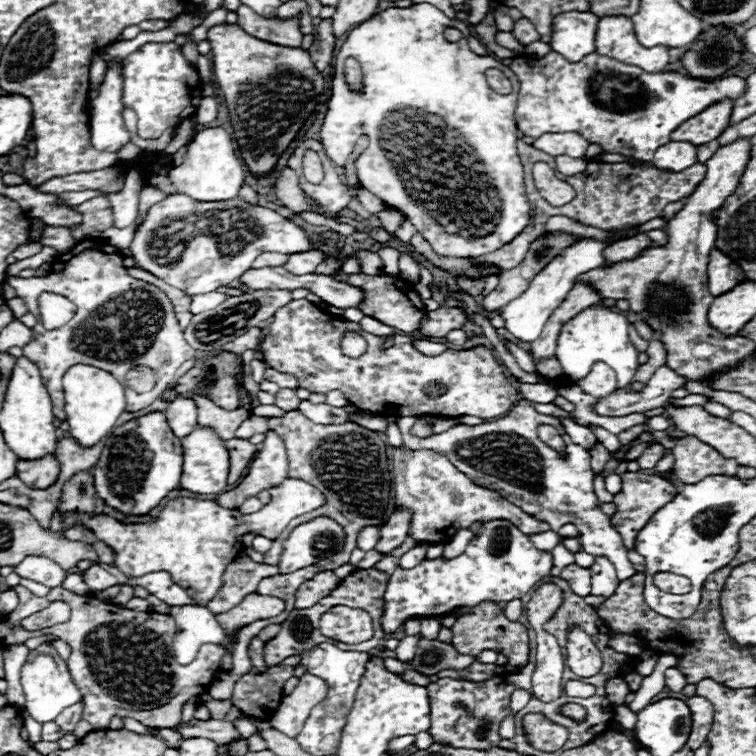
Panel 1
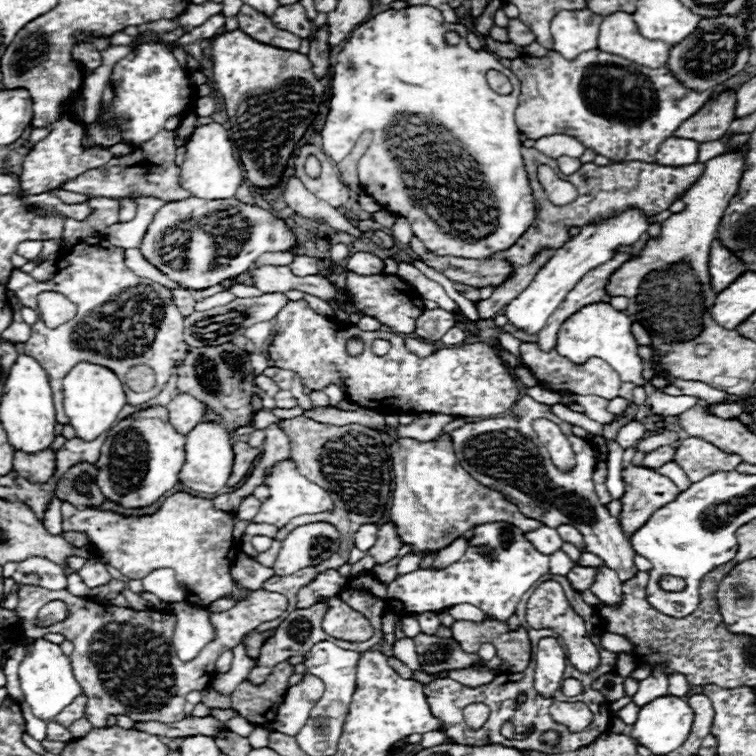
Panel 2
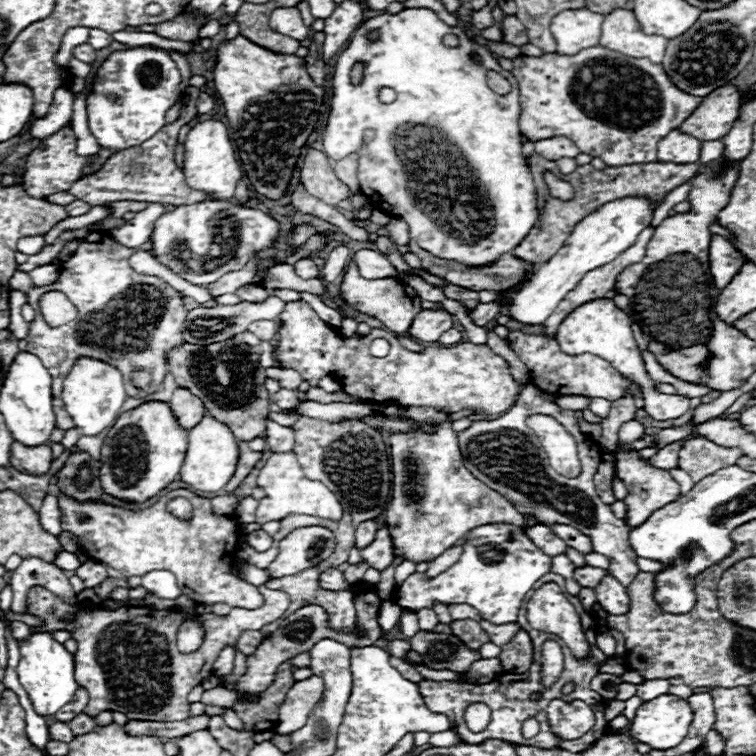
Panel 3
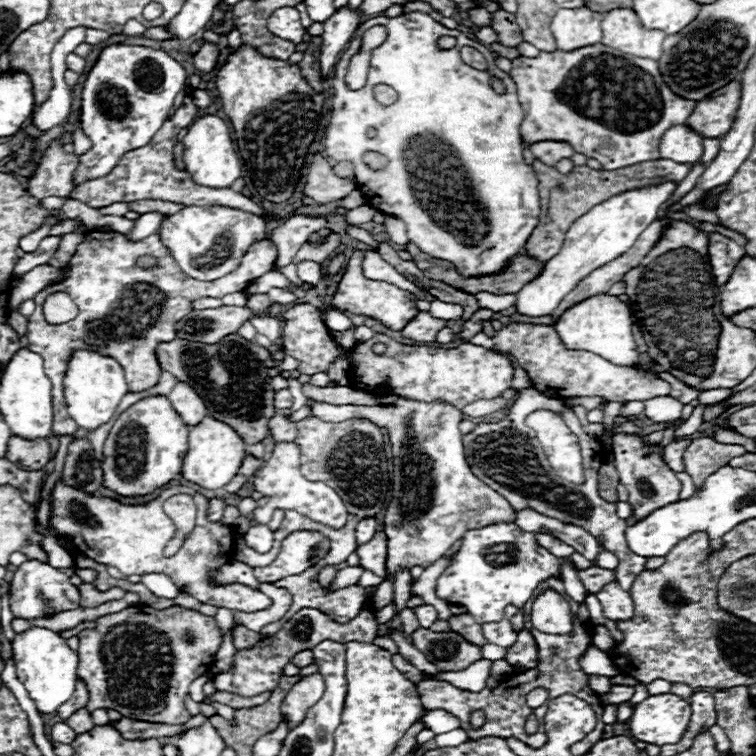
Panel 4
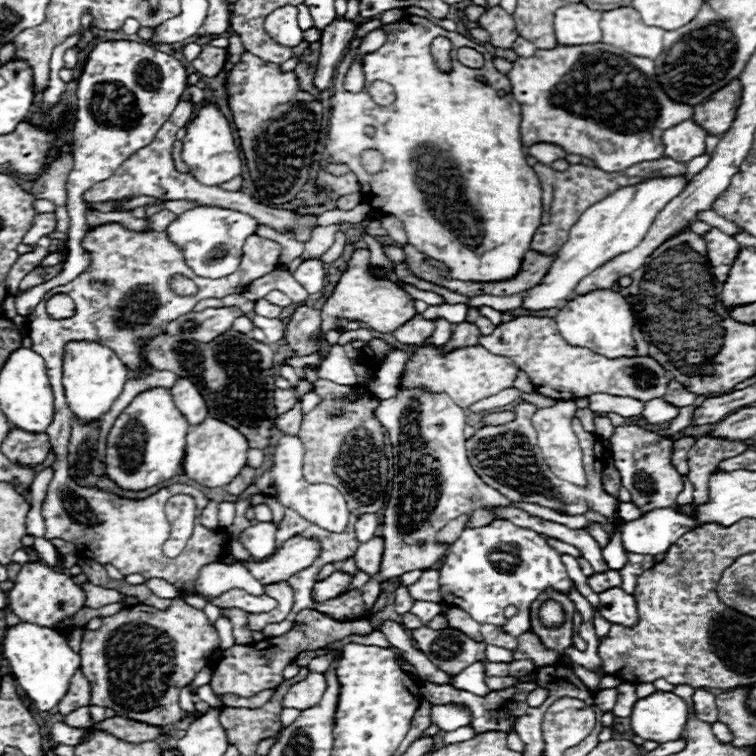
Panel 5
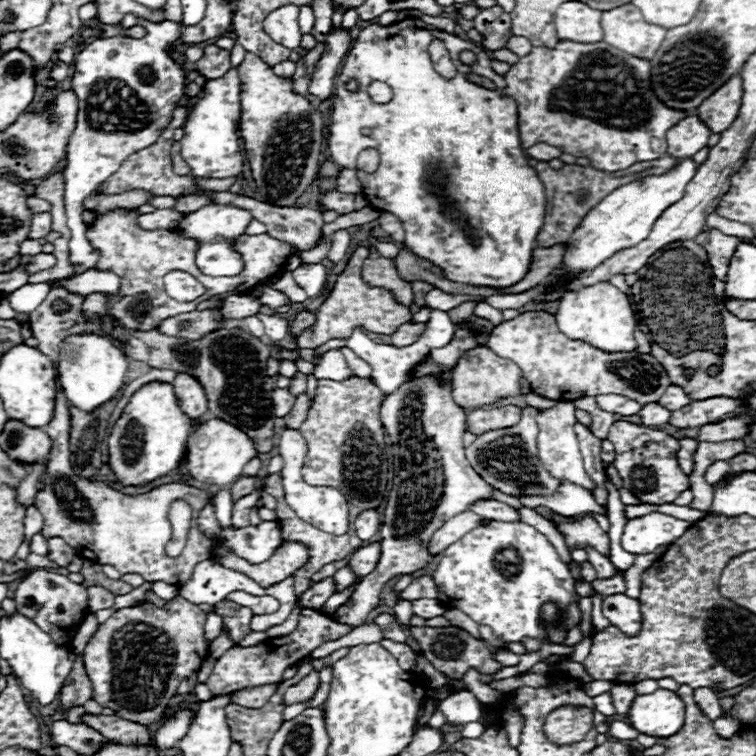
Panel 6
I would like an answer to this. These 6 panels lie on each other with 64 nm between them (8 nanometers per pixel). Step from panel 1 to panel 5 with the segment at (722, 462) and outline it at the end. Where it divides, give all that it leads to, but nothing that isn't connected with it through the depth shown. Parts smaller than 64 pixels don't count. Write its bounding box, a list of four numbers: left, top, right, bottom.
[688,436,748,504]

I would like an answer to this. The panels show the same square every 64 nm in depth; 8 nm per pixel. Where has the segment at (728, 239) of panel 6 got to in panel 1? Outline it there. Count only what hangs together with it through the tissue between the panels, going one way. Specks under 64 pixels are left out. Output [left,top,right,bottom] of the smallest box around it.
[708,250,744,296]

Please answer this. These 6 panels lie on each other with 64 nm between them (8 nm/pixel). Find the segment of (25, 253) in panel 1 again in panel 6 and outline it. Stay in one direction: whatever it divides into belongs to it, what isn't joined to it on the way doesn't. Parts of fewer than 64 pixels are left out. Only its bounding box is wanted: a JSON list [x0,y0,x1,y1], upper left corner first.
[28,212,52,240]

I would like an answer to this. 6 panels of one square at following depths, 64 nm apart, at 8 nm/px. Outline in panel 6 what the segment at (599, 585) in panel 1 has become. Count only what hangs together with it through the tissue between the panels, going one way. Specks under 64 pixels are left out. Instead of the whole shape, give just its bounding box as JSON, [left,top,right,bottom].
[602,594,642,636]

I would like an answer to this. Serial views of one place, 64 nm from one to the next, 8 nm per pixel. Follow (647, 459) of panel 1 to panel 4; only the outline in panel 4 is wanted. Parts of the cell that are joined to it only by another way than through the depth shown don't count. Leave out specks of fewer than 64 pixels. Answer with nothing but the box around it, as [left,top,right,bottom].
[662,440,690,472]

